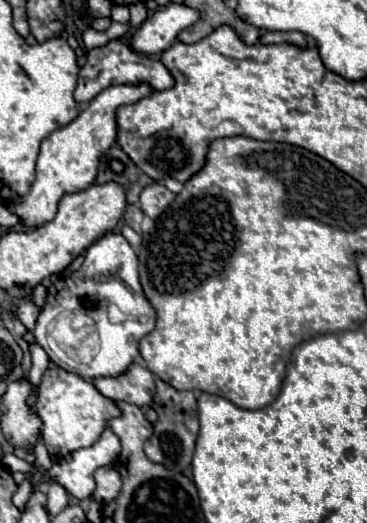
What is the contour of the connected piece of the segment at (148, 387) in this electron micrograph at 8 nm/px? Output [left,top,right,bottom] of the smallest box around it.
[95,363,155,407]

